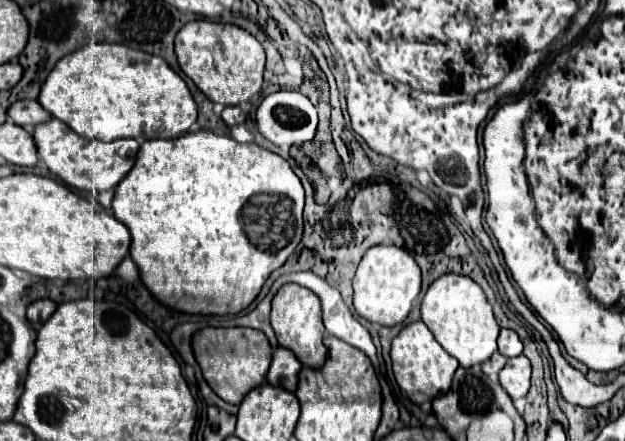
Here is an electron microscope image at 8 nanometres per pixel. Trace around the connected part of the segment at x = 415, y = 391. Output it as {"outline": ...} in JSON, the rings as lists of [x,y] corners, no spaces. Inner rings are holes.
{"outline":[[[423,321],[409,323],[391,343],[391,359],[393,359],[393,373],[401,391],[415,403],[421,405],[425,401],[433,401],[433,397],[443,395],[449,391],[453,373],[457,371],[459,363],[451,357],[433,337]]]}

